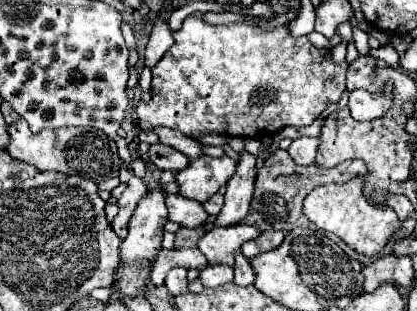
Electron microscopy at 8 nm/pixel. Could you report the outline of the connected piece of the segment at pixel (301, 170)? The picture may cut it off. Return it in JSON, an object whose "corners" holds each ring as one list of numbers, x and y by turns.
{"corners":[[276,149,266,161,264,167,258,171,256,177,256,189,254,189,254,199,252,199,252,209,258,211,274,229,280,231,292,231,294,227,308,227,306,215,302,213,302,201,306,193,310,193,314,187,336,183,343,185,348,182,346,177,368,176,368,170,365,163,359,159,346,160,334,167,334,169,320,169,316,165,302,167,292,161,288,151]]}

